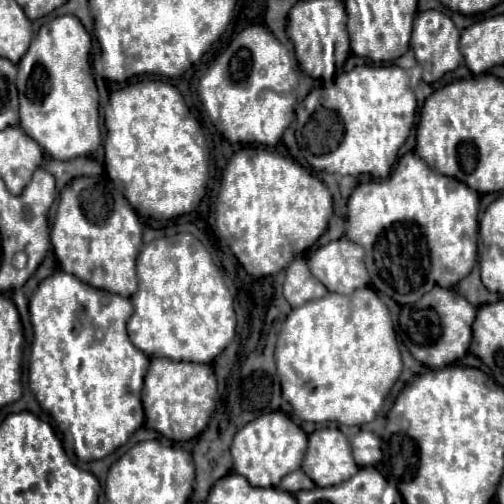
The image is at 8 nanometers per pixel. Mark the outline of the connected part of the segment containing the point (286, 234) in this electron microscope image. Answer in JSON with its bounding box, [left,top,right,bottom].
[208,143,333,277]

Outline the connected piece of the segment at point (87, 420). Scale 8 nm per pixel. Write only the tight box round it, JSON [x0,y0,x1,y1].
[29,271,149,464]

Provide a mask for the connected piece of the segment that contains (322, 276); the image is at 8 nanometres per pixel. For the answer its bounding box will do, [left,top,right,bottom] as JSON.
[309,237,369,295]

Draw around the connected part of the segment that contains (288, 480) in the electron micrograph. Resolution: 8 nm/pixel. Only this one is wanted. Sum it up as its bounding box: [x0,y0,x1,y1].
[279,469,315,493]

